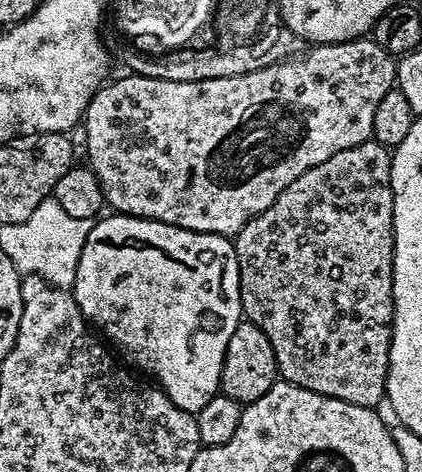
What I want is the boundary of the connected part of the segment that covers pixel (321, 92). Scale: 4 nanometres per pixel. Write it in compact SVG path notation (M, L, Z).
M362 37L360 39L352 39L346 43L319 43L310 46L304 53L298 54L292 59L285 59L282 63L275 65L267 65L267 69L259 69L255 73L243 73L235 77L215 77L214 79L204 79L203 81L163 81L155 77L143 77L142 75L134 75L125 73L122 79L114 78L112 81L106 82L91 98L83 116L83 128L85 127L85 151L89 154L89 167L93 170L96 186L100 187L101 194L106 204L110 203L114 212L122 215L134 215L140 219L158 219L160 223L170 223L176 227L182 227L188 231L198 231L199 233L211 233L212 235L223 235L226 237L235 237L243 229L243 225L247 225L247 221L251 221L259 213L263 213L263 209L267 209L275 201L275 197L279 197L279 193L283 193L283 189L287 189L287 185L291 185L291 181L295 181L295 177L303 177L303 173L307 173L307 169L311 169L315 165L319 165L323 161L327 161L327 157L335 157L335 153L339 153L343 149L351 149L360 143L370 142L373 133L373 122L375 121L375 108L379 105L379 101L383 101L383 97L388 91L394 90L395 80L397 78L397 65L394 56L388 51L383 50L378 43L371 37Z

